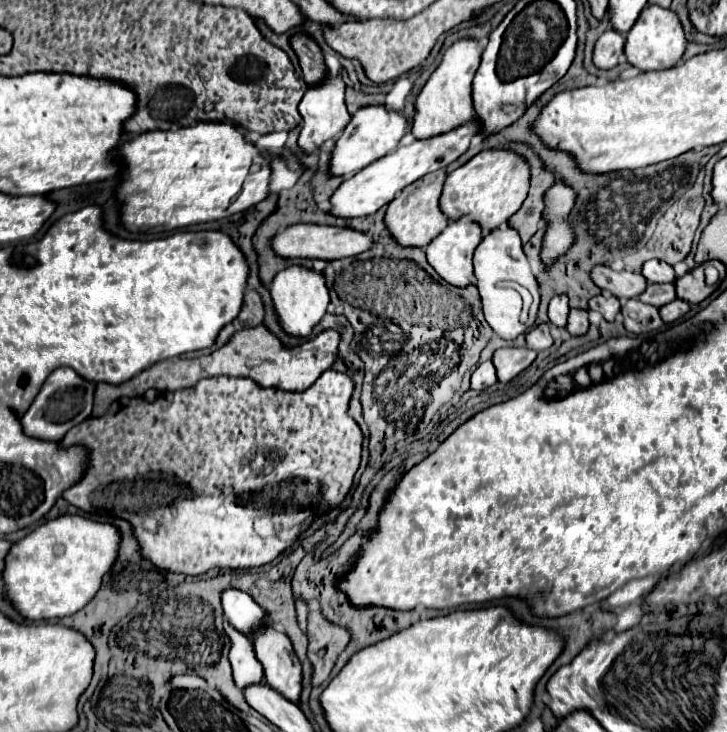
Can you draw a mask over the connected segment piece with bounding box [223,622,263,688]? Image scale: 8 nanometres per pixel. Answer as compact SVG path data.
M223 622L223 632L231 642L229 662L233 668L235 684L243 688L247 682L261 682L263 666L259 666L259 660L255 660L255 654L251 652L251 640L239 630L235 630L229 622Z

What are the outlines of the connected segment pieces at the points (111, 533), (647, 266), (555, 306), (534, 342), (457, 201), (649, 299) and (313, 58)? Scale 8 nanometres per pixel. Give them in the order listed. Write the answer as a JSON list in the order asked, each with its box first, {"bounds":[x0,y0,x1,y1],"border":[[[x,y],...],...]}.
[{"bounds":[1,516,119,620],"border":[[[59,516],[55,520],[47,520],[25,538],[15,542],[5,556],[5,568],[1,572],[3,578],[3,598],[11,602],[11,606],[25,620],[55,620],[81,610],[89,598],[101,588],[103,576],[111,570],[119,548],[119,530],[113,524],[93,522],[81,516]]]},{"bounds":[643,260,677,282],"border":[[[659,260],[645,262],[643,264],[643,276],[651,282],[675,282],[675,278],[677,278],[673,268],[667,262],[659,262]]]},{"bounds":[549,296,569,328],"border":[[[555,296],[549,304],[549,322],[557,328],[565,328],[567,326],[567,314],[569,314],[567,296]]]},{"bounds":[525,324,553,352],"border":[[[537,324],[535,328],[531,328],[531,330],[525,334],[525,342],[527,342],[527,348],[537,350],[537,352],[551,348],[553,338],[551,338],[551,334],[549,334],[549,324]]]},{"bounds":[439,150,529,236],"border":[[[483,150],[445,178],[439,208],[449,222],[473,216],[485,236],[505,224],[521,208],[527,198],[527,190],[529,166],[521,156],[507,150]]]},{"bounds":[639,284,677,308],"border":[[[651,284],[647,286],[647,290],[639,296],[641,302],[647,302],[647,304],[653,304],[657,308],[669,304],[671,300],[675,300],[677,294],[675,294],[675,286],[673,284]]]},{"bounds":[291,34,329,86],"border":[[[307,34],[291,36],[291,46],[299,56],[299,64],[301,64],[301,70],[303,70],[303,80],[309,86],[319,86],[329,74],[321,48]]]}]

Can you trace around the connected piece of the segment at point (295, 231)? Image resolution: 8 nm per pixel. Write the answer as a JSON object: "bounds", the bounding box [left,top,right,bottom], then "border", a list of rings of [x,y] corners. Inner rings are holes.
{"bounds":[271,224,373,260],"border":[[[295,224],[271,238],[271,250],[279,258],[303,258],[303,260],[335,260],[347,258],[365,252],[371,248],[373,238],[369,234],[361,234],[349,228],[335,228],[335,226],[317,226],[317,224]]]}

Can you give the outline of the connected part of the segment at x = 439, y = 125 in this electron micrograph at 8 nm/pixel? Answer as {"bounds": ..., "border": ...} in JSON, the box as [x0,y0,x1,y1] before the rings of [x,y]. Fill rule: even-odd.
{"bounds":[411,40,479,140],"border":[[[457,40],[453,46],[445,52],[443,62],[439,68],[431,74],[423,90],[419,92],[415,100],[415,118],[411,126],[411,134],[415,140],[429,140],[439,134],[447,134],[463,124],[467,124],[473,118],[471,110],[471,82],[479,68],[479,50],[477,40]]]}

